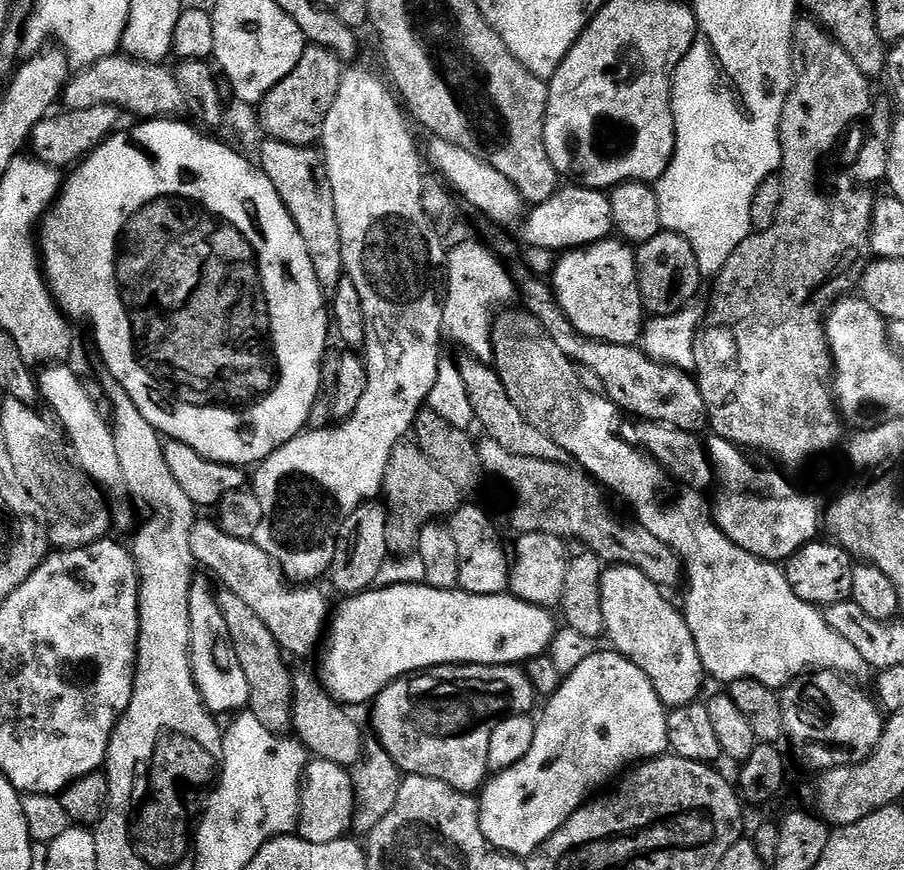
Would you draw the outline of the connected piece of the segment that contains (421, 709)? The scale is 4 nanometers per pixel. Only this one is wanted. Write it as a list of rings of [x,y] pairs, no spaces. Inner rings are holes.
[[[466,664],[463,666],[441,666],[431,670],[402,676],[392,681],[396,687],[396,708],[408,712],[408,740],[440,740],[440,772],[464,772],[472,776],[489,775],[487,759],[481,758],[487,749],[498,718],[509,714],[528,714],[536,700],[533,681],[525,676],[492,676],[492,664]],[[404,688],[404,696],[400,696]],[[404,700],[404,704],[400,704]],[[452,756],[452,760],[448,760]]]

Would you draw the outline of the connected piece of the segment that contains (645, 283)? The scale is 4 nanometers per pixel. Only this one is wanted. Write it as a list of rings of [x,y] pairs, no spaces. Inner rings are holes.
[[[661,230],[650,242],[639,245],[636,253],[636,283],[640,286],[640,301],[652,316],[669,316],[689,307],[700,288],[702,277],[698,258],[677,232]]]

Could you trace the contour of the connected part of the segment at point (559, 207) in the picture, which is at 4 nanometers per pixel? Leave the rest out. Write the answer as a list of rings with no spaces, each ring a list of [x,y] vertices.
[[[583,186],[561,187],[550,199],[535,205],[527,213],[524,224],[524,240],[532,250],[547,250],[563,254],[573,248],[584,248],[613,235],[612,202],[601,189]]]

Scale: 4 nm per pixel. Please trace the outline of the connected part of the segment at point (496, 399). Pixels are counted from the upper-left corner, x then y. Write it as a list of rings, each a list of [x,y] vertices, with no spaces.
[[[465,358],[459,361],[458,367],[462,376],[462,382],[466,386],[466,394],[469,395],[470,406],[473,407],[475,423],[484,427],[483,435],[493,440],[515,456],[530,456],[533,458],[556,458],[561,455],[561,450],[546,437],[539,433],[534,426],[530,426],[518,410],[514,408],[506,390],[502,386],[500,377],[491,367],[484,365],[477,359]]]

